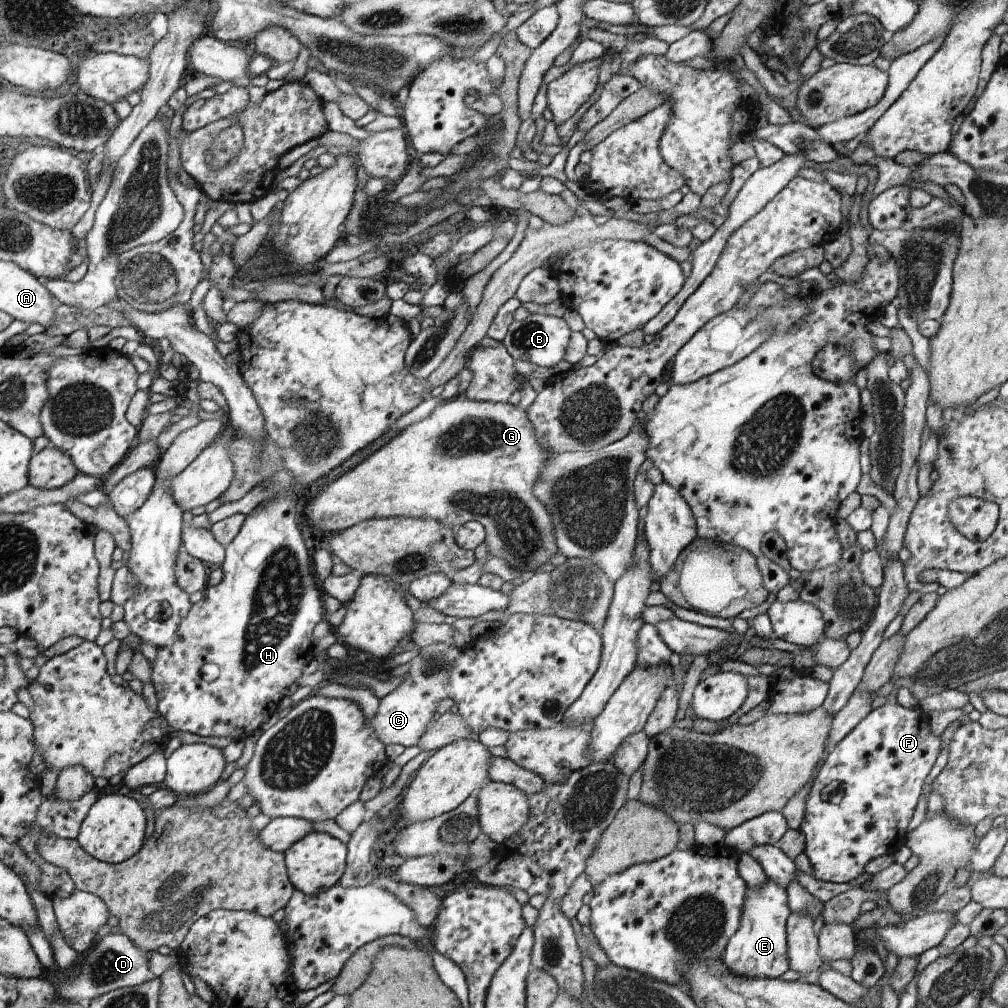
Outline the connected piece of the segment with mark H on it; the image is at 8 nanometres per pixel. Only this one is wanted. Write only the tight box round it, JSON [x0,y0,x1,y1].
[152,488,322,738]

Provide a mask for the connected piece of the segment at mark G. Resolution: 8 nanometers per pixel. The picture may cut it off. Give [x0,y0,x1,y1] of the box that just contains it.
[304,393,558,577]

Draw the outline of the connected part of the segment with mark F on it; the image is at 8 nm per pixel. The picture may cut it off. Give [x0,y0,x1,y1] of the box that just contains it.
[799,694,941,882]

